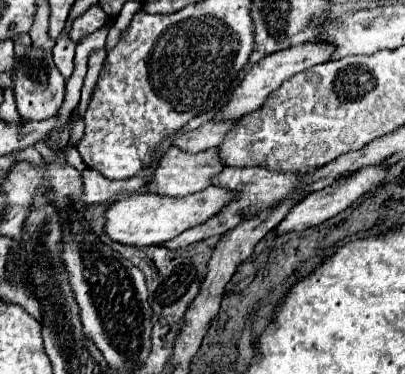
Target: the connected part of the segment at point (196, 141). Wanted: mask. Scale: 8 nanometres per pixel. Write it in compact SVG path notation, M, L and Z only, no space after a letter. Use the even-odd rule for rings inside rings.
M207 122L203 126L199 126L193 132L183 132L177 134L173 138L173 146L189 152L189 154L197 154L201 150L207 148L215 148L221 144L221 138L231 130L233 122Z

